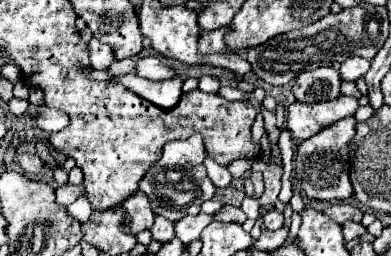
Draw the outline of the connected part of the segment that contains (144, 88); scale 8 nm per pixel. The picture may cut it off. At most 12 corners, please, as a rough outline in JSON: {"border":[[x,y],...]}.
{"border":[[139,75],[113,81],[151,101],[173,109],[181,99],[183,81],[149,81]]}

